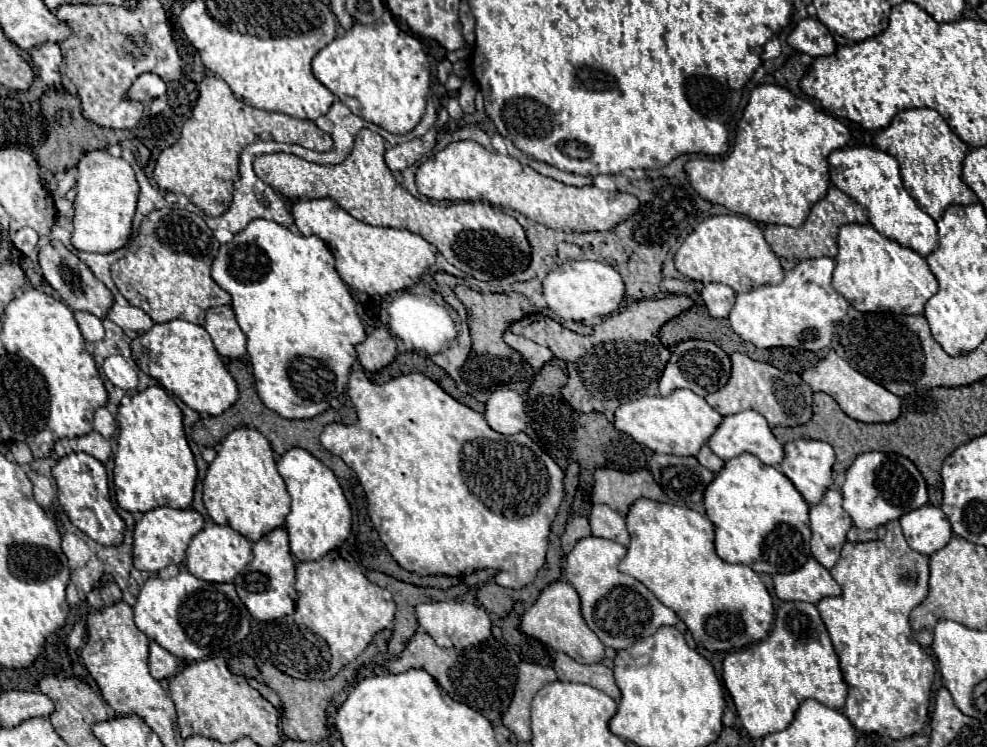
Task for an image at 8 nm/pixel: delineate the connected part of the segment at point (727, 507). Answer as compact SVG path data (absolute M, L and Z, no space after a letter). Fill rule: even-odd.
M753 454L727 460L707 486L703 504L715 526L715 552L725 562L745 564L765 574L785 574L801 568L811 556L807 502L783 472L763 464Z

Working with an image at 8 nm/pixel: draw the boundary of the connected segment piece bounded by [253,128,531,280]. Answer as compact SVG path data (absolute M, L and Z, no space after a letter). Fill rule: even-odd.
M363 128L355 136L351 154L341 164L323 166L293 154L279 152L257 156L253 160L253 170L265 184L287 198L331 198L353 218L365 224L405 228L409 232L421 234L445 256L447 262L477 280L501 278L527 268L531 248L523 228L513 216L485 202L455 202L437 206L419 200L395 182L383 160L383 154L383 138L377 132Z

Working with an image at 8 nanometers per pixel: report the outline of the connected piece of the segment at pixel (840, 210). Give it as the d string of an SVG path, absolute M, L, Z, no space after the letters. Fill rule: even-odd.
M831 186L827 196L823 200L819 200L817 204L813 204L811 214L807 216L807 220L799 228L767 224L763 234L765 234L765 240L769 242L769 246L773 248L773 252L779 256L781 266L785 270L791 270L797 262L801 262L805 258L821 258L821 256L833 258L833 256L837 256L837 232L843 224L851 224L851 222L865 224L867 210L863 206L859 206L853 198L849 198L845 192Z

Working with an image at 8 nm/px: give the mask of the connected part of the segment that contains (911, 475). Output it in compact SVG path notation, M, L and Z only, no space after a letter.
M885 452L859 454L845 472L841 492L843 492L843 510L861 530L875 530L877 526L897 520L899 516L927 504L927 486L915 464L905 456Z

